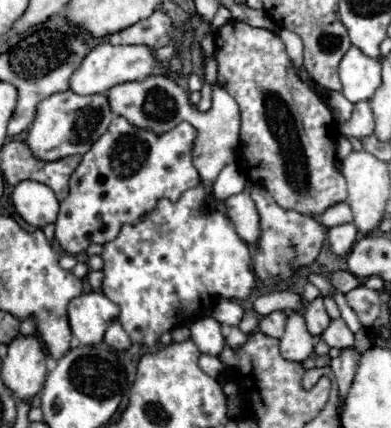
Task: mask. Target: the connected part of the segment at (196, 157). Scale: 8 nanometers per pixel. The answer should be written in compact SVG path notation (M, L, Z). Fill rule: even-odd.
M217 86L217 100L213 102L213 106L207 112L197 112L197 110L189 110L187 116L183 118L183 122L193 124L195 132L197 132L197 140L193 142L193 164L199 172L201 184L203 186L211 186L217 178L217 174L221 172L221 168L225 164L235 162L237 152L239 152L239 104L235 102L233 96L229 96L221 86Z

